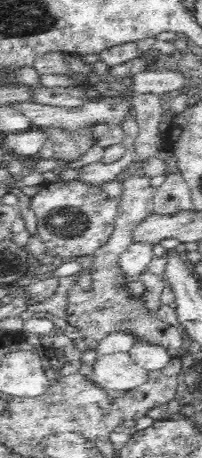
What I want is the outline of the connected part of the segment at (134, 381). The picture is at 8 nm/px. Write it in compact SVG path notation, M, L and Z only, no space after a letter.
M128 353L97 358L93 365L96 385L104 390L130 392L148 382L150 372L136 365Z

